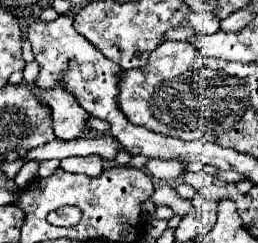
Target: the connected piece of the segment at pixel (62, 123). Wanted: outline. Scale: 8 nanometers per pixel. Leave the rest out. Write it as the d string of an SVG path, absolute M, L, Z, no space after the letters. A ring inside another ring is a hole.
M57 85L49 91L41 91L39 101L43 101L45 105L51 105L53 109L57 139L73 141L83 137L91 115L79 107L77 99L71 93L67 93L61 85Z

